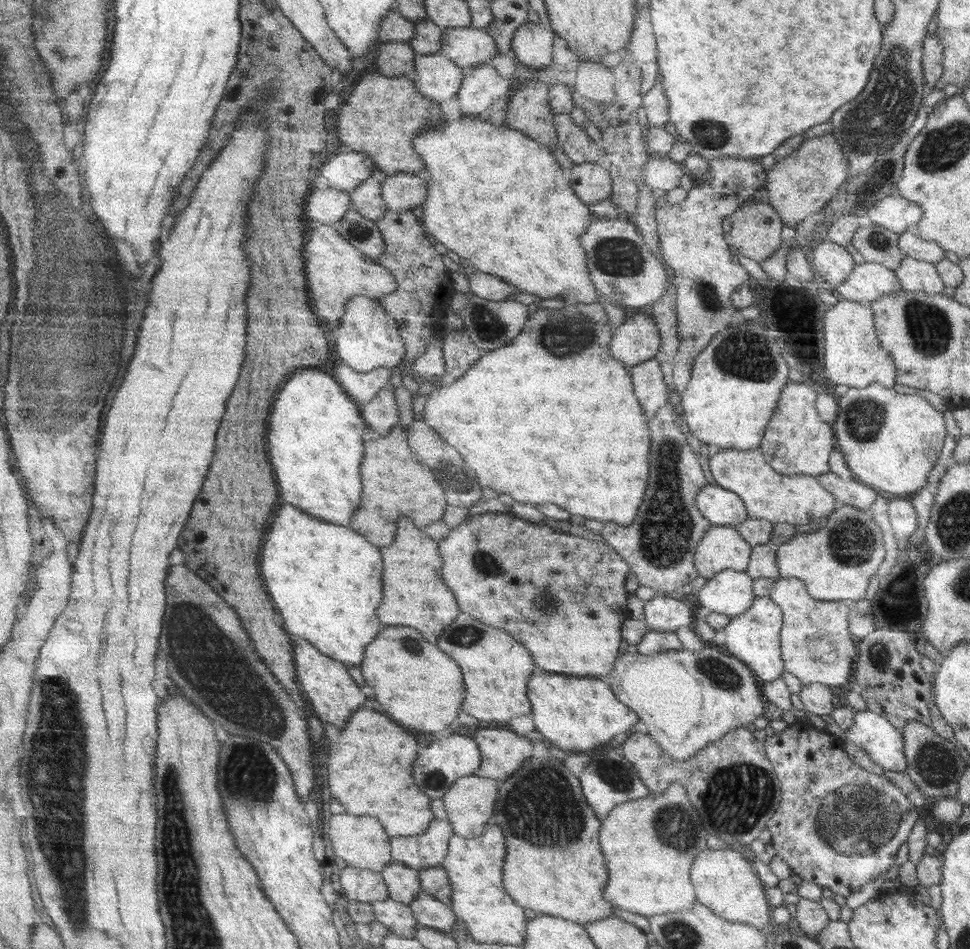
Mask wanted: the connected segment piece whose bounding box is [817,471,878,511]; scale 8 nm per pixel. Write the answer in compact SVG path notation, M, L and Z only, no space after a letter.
M834 472L817 476L819 483L828 491L836 500L855 506L860 510L870 510L872 503L877 499L877 491L860 481L844 480Z

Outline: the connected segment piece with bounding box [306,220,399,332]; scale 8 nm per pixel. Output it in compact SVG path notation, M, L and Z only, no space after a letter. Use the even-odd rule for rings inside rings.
M310 221L310 239L308 241L308 276L311 278L311 289L316 310L324 316L330 328L338 330L341 320L347 313L347 304L355 296L370 296L380 299L399 289L399 282L391 270L377 259L356 248L335 225Z

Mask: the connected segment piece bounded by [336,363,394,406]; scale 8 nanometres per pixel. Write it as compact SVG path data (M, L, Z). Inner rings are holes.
M342 363L336 370L343 387L361 406L372 402L382 389L390 388L390 380L394 370L391 368L377 368L372 372L358 372L355 368Z

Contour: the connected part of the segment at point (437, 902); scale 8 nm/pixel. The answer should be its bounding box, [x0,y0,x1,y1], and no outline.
[411,891,460,933]

